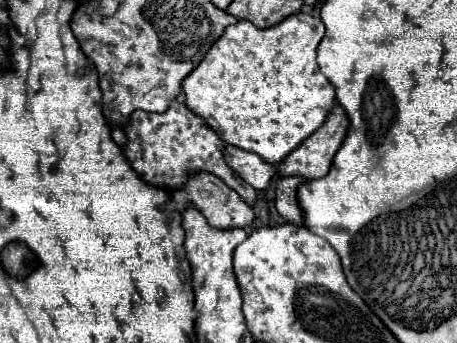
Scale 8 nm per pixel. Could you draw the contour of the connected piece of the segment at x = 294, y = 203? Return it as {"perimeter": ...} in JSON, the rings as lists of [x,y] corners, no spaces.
{"perimeter":[[[287,176],[277,182],[277,196],[275,196],[275,208],[277,212],[291,224],[303,226],[303,214],[297,200],[297,188],[305,182],[301,176]]]}

